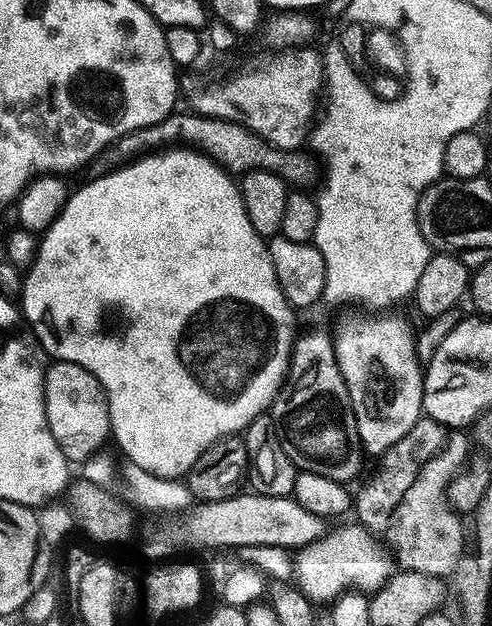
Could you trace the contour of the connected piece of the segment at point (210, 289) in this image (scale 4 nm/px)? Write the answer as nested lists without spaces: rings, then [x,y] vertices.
[[[169,145],[152,153],[142,154],[132,162],[109,171],[103,177],[80,184],[82,187],[68,196],[53,223],[44,229],[36,244],[32,262],[23,275],[19,310],[40,343],[42,352],[50,360],[75,362],[98,379],[105,391],[110,409],[112,442],[121,446],[128,462],[158,475],[176,479],[188,476],[195,461],[209,446],[220,439],[228,439],[244,432],[249,424],[272,408],[290,374],[289,357],[293,354],[294,308],[290,307],[283,289],[275,277],[275,265],[269,256],[269,244],[251,225],[243,205],[240,186],[234,176],[205,151],[189,145]]]

